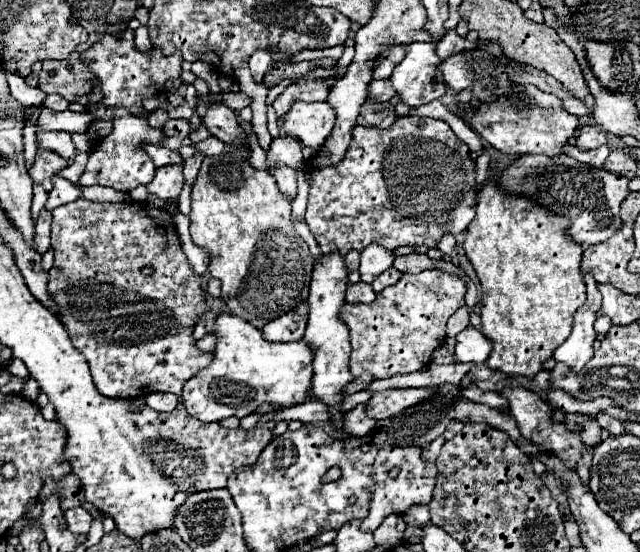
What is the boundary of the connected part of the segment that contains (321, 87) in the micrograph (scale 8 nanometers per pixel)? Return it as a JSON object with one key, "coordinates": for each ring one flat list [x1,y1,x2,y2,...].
{"coordinates":[[337,67,331,69,313,69,309,71,307,77,301,77,295,85,287,87,273,103,273,109,277,117,283,117,285,111,295,103,295,101,325,101,327,99,327,79,331,73,335,73]]}

